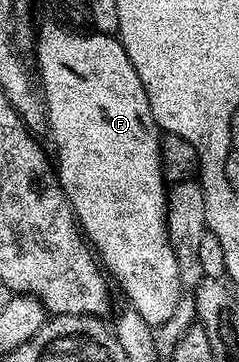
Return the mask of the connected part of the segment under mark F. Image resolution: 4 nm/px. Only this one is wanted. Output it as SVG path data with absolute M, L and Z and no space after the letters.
M48 21L41 29L34 33L36 41L36 65L40 68L38 85L42 90L42 100L48 109L48 133L56 144L56 157L54 153L54 168L58 174L60 186L64 189L66 199L70 203L76 223L82 230L83 236L91 245L97 258L102 262L103 268L110 274L111 280L120 284L122 292L128 296L127 304L150 326L166 323L170 315L174 315L174 307L178 307L178 299L182 296L180 276L178 275L178 259L174 259L174 247L170 247L168 238L168 189L164 180L164 169L160 166L160 139L162 130L156 124L154 111L150 111L150 99L146 99L146 87L142 87L142 79L138 79L138 71L134 71L134 63L130 63L130 55L122 47L119 36L107 33L87 31L88 33L75 33L64 25L55 25Z

